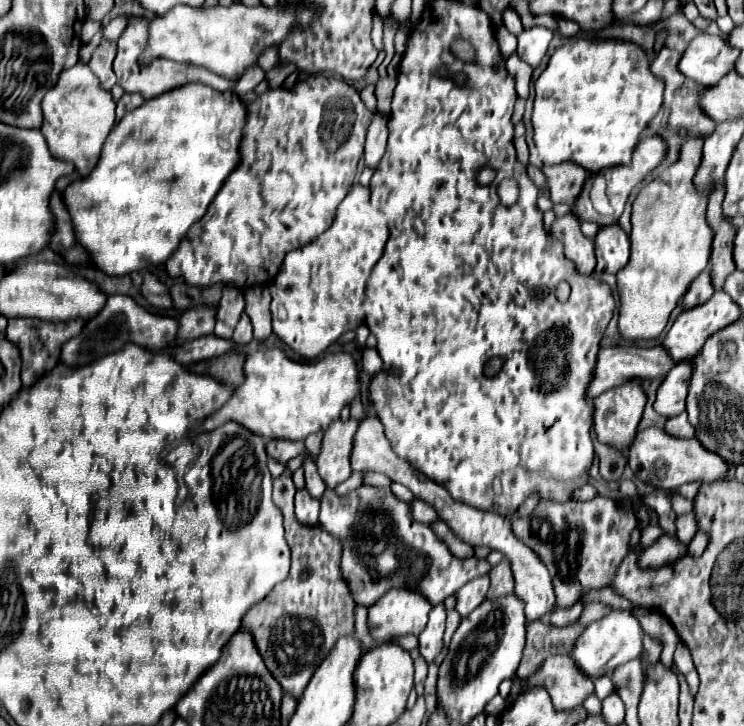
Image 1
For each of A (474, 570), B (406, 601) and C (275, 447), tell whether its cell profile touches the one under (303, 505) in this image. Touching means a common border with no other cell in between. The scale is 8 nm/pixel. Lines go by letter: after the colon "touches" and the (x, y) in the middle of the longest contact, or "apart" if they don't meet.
A: touches (319, 510)
B: apart
C: apart

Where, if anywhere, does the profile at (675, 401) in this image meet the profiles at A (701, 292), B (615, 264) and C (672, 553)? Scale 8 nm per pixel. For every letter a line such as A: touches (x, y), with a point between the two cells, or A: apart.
A: apart
B: apart
C: apart

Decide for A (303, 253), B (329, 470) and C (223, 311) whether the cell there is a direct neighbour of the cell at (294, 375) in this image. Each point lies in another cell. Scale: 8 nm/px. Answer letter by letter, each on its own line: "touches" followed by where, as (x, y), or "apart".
A: touches (317, 357)
B: touches (331, 424)
C: apart

